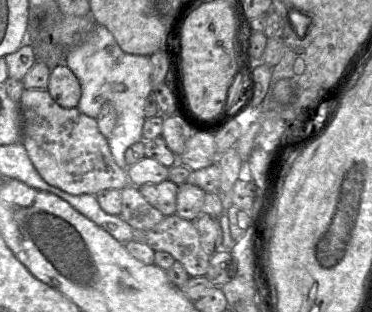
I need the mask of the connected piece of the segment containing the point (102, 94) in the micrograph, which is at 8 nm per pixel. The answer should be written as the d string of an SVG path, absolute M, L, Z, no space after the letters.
M94 21L93 29L85 41L66 55L64 64L75 74L81 85L81 98L76 107L81 113L96 119L105 102L110 102L115 108L116 122L108 138L109 149L115 163L127 171L124 154L128 147L143 140L145 100L153 91L149 56L125 53L112 33Z

